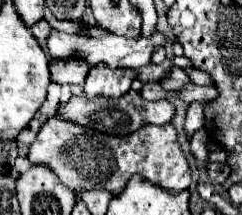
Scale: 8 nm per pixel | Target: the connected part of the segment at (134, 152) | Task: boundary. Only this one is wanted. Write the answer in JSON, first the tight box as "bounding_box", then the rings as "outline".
{"bounding_box":[29,116,191,196],"outline":[[[51,116],[29,148],[29,162],[33,166],[47,166],[53,170],[63,186],[77,196],[83,190],[93,188],[103,188],[117,196],[125,190],[129,178],[135,174],[143,176],[153,186],[167,190],[169,194],[179,194],[191,184],[191,170],[177,144],[177,134],[171,124],[143,126],[137,132],[119,138]]]}

